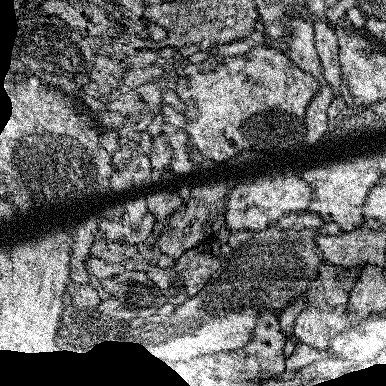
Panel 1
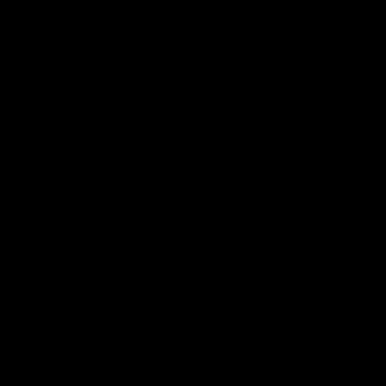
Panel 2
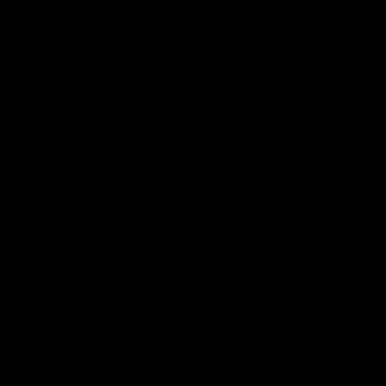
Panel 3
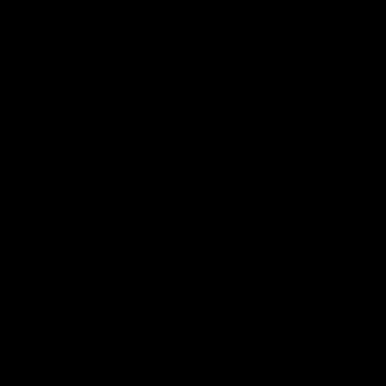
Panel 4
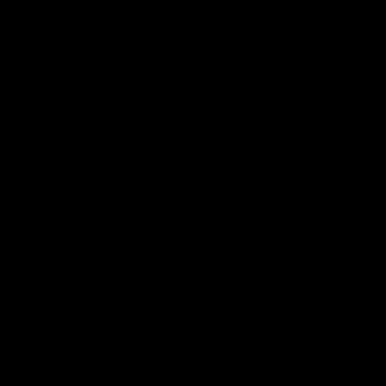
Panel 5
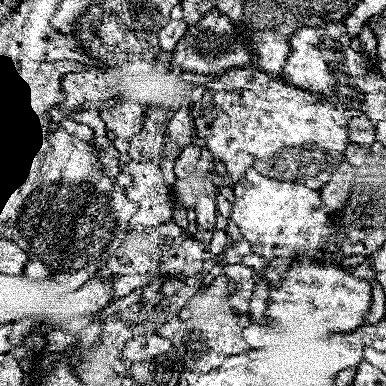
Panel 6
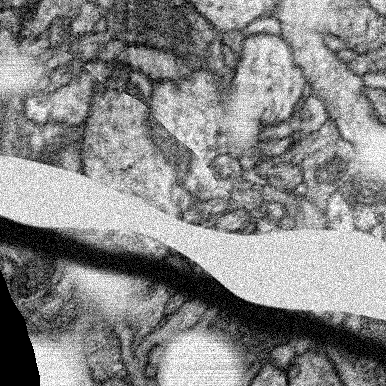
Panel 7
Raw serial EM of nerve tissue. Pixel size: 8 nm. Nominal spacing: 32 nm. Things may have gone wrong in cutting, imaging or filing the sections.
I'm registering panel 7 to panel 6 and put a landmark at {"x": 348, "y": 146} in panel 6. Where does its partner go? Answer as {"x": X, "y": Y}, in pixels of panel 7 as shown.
{"x": 98, "y": 59}

